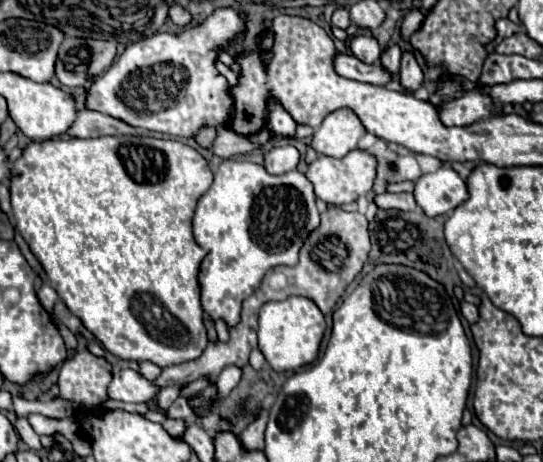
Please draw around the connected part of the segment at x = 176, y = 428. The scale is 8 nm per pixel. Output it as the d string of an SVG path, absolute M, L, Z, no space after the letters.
M167 418L167 420L163 422L163 428L165 428L173 438L183 438L183 434L185 434L185 422L187 422L187 420Z

